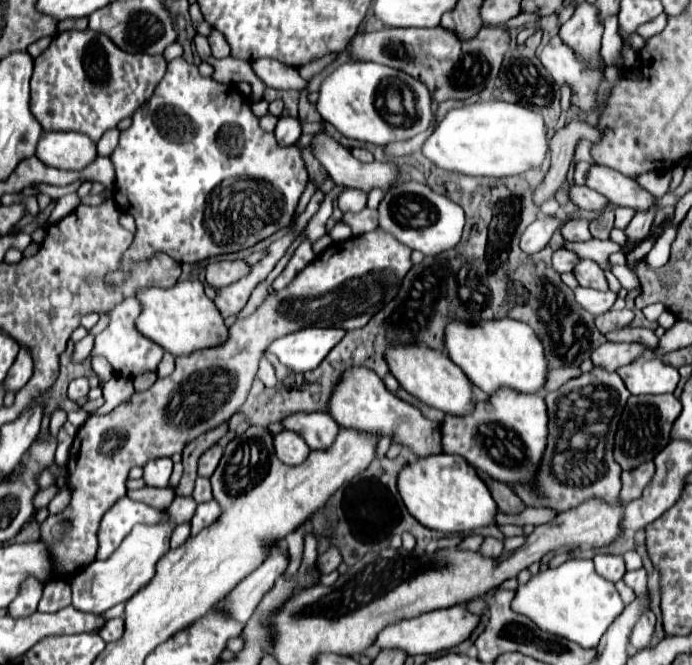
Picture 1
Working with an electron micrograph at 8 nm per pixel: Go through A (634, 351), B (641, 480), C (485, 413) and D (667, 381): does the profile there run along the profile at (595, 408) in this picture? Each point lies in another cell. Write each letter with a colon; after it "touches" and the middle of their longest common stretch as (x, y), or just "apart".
A: touches (605, 369)
B: touches (620, 484)
C: touches (546, 437)
D: touches (623, 383)

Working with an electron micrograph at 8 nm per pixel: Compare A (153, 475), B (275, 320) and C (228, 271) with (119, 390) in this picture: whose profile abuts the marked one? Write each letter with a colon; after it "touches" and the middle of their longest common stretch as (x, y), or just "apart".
A: apart
B: touches (116, 406)
C: apart

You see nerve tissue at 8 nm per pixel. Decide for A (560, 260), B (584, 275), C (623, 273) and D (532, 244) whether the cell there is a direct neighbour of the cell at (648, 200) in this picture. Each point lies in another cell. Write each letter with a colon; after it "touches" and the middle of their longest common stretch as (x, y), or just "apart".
A: apart
B: apart
C: apart
D: apart

